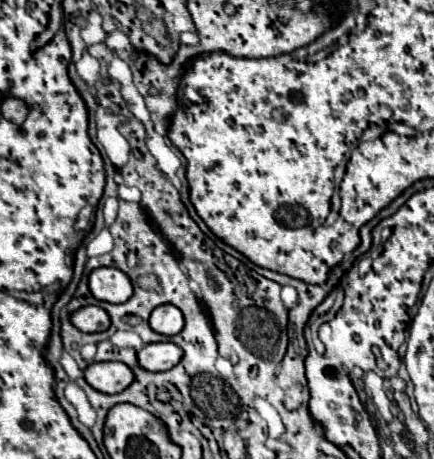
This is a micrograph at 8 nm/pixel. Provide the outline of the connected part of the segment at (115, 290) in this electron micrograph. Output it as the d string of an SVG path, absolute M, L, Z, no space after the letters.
M100 267L90 273L90 291L96 299L108 303L124 303L132 297L130 277L116 267Z

